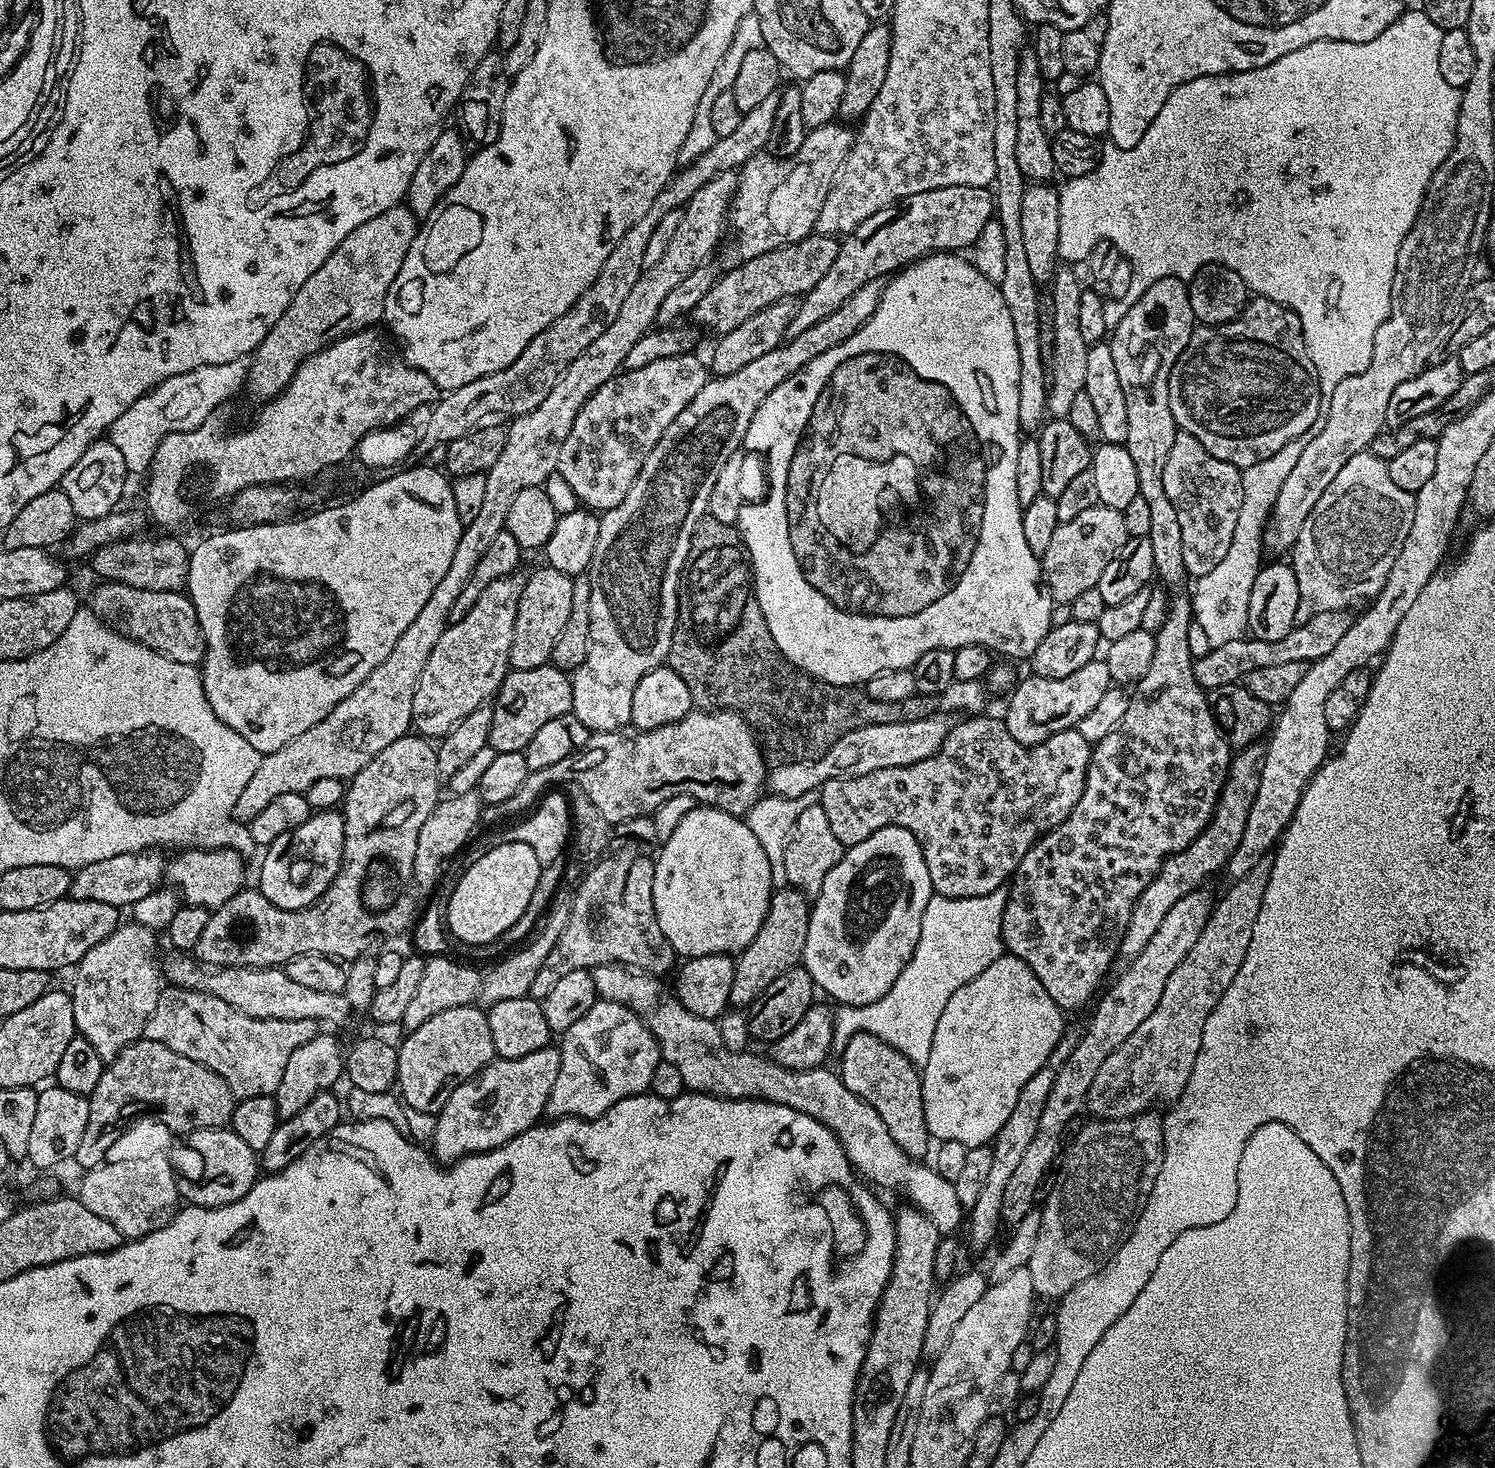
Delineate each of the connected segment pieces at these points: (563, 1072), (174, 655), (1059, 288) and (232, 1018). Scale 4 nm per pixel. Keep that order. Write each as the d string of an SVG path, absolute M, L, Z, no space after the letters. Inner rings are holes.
M597 999L594 1006L590 1006L590 1010L586 1010L586 1014L582 1014L582 1018L578 1018L578 1022L574 1022L574 1026L570 1026L570 1030L566 1030L562 1034L562 1042L559 1041L560 1065L558 1066L558 1078L554 1081L554 1086L550 1090L550 1098L546 1109L547 1115L552 1118L563 1118L566 1116L579 1116L581 1120L594 1120L597 1116L603 1116L605 1112L610 1110L610 1106L614 1106L620 1100L625 1100L631 1096L639 1096L647 1093L652 1086L654 1078L654 1066L658 1066L661 1062L660 1047L657 1046L656 1040L652 1036L652 1032L646 1027L640 1015L634 1010L630 1010L626 1006L622 1006L618 1002L610 1002L609 1000Z
M104 582L101 588L92 596L91 607L109 625L119 626L125 636L131 636L137 644L144 644L155 652L161 652L174 662L183 664L199 665L204 658L204 635L200 629L200 623L196 617L196 611L191 600L183 591L178 592L155 592L154 590L134 589L130 585Z
M1072 272L1055 273L1050 284L1054 298L1054 364L1053 374L1048 384L1048 416L1052 418L1067 418L1070 406L1079 392L1084 391L1084 383L1088 381L1090 365L1086 362L1086 354L1090 345L1081 335L1081 324L1078 323L1079 296L1082 283Z
M165 987L154 1010L144 1023L143 1039L162 1042L178 1054L214 1070L230 1086L232 1095L245 1100L272 1096L282 1082L290 1054L318 1034L317 1021L310 1018L275 1020L250 1018L234 1006L205 992Z

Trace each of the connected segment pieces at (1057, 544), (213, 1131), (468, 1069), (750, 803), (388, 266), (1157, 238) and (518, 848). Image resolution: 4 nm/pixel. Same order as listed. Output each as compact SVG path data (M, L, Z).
M1099 503L1090 510L1082 510L1070 522L1059 522L1046 552L1038 558L1042 583L1057 604L1071 604L1078 594L1096 587L1106 565L1122 550L1129 537L1123 512Z
M231 1127L207 1128L190 1132L187 1133L186 1140L188 1140L189 1150L196 1155L196 1173L189 1180L179 1181L180 1195L189 1205L197 1208L221 1208L230 1202L238 1202L238 1198L245 1196L256 1185L258 1179L257 1153L253 1152L250 1146L246 1146L246 1142L242 1142L242 1138L238 1138L238 1134L234 1134Z
M472 1004L442 1010L403 1038L405 1040L399 1041L396 1053L396 1084L401 1098L416 1112L439 1114L450 1094L479 1076L496 1056L485 1009Z
M693 710L678 722L667 724L654 730L641 732L640 729L629 726L619 732L593 732L591 736L595 740L606 740L606 806L598 806L598 811L602 814L602 818L608 820L609 825L616 826L616 824L622 823L623 820L636 820L639 816L647 817L659 804L666 802L666 798L674 798L674 794L690 794L701 805L721 808L724 812L729 812L732 816L738 817L743 817L747 814L762 796L760 786L762 790L762 785L766 780L766 765L764 766L766 756L748 723L736 712L727 710Z
M398 203L390 210L370 218L370 222L362 222L358 230L350 230L350 234L342 238L334 254L330 254L330 258L326 258L326 262L322 262L322 266L318 266L318 270L310 274L306 282L302 282L302 290L294 294L282 318L274 322L274 326L266 334L264 341L256 347L248 366L246 392L249 392L254 399L260 400L259 402L275 400L287 390L296 371L310 357L323 351L335 340L349 336L352 332L363 332L376 326L376 323L379 325L384 318L386 294L394 278L398 278L398 270L406 258L406 250L410 250L410 242L414 242L417 227L418 218L412 213L411 208Z
M1405 11L1393 24L1386 26L1386 30L1382 30L1382 34L1372 36L1370 42L1346 42L1345 40L1319 40L1318 42L1310 42L1310 46L1302 46L1302 50L1290 50L1288 54L1282 54L1282 58L1270 60L1266 66L1262 66L1261 68L1246 70L1245 72L1229 72L1222 76L1203 76L1202 78L1194 78L1190 82L1178 86L1178 90L1174 90L1174 94L1170 94L1170 98L1166 98L1166 106L1162 106L1162 110L1158 110L1154 122L1150 122L1150 126L1146 132L1142 134L1139 142L1133 144L1131 148L1105 147L1103 151L1101 151L1098 166L1093 172L1071 177L1071 179L1065 183L1068 185L1066 185L1065 188L1061 187L1059 189L1060 221L1058 222L1058 250L1060 251L1060 256L1063 257L1063 259L1083 261L1091 248L1098 243L1100 239L1108 239L1114 247L1118 248L1121 257L1128 260L1133 266L1133 278L1131 279L1130 290L1127 291L1122 301L1124 308L1134 306L1134 302L1138 302L1141 294L1150 286L1154 286L1154 282L1158 282L1162 278L1166 278L1167 276L1190 278L1204 264L1224 264L1230 270L1238 273L1256 296L1265 296L1267 300L1273 300L1274 302L1283 304L1285 308L1289 308L1298 318L1300 329L1304 335L1304 345L1310 354L1310 358L1316 364L1321 397L1327 398L1332 396L1334 394L1334 386L1338 386L1338 382L1342 378L1354 376L1357 372L1366 370L1366 366L1370 366L1372 339L1378 330L1378 326L1382 326L1382 322L1386 322L1386 318L1392 309L1394 270L1398 262L1398 250L1402 246L1402 238L1406 238L1406 234L1416 225L1420 215L1420 207L1424 201L1424 194L1428 191L1429 184L1432 183L1432 175L1435 174L1438 166L1442 162L1446 162L1446 158L1452 153L1452 147L1456 141L1456 123L1460 117L1461 93L1454 86L1450 86L1450 82L1446 82L1446 78L1442 78L1442 73L1438 70L1438 49L1442 46L1444 34L1444 29L1439 28L1434 22L1430 22L1430 18L1424 11Z
M500 842L497 848L492 848L489 852L484 852L464 873L460 876L460 881L452 888L452 897L446 904L446 928L449 933L453 932L464 944L488 944L499 940L501 934L510 930L518 918L530 906L530 898L538 895L536 887L540 884L542 869L538 862L538 854L526 846L526 842Z

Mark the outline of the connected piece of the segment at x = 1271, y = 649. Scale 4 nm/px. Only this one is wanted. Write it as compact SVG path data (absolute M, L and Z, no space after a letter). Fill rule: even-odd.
M1347 609L1322 611L1321 614L1310 618L1309 622L1292 628L1290 634L1276 642L1262 642L1256 637L1245 636L1242 639L1217 644L1206 655L1197 657L1193 661L1195 678L1206 690L1215 690L1222 685L1237 683L1250 670L1256 670L1259 667L1278 666L1279 663L1296 661L1312 663L1330 654L1353 622L1353 615Z

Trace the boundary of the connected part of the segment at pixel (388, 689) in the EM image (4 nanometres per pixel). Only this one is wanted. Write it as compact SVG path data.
M735 171L724 172L718 178L706 182L706 186L702 186L702 190L698 190L694 194L694 198L688 200L682 209L682 222L678 222L678 230L674 230L674 238L670 238L670 246L666 246L666 254L662 254L662 258L658 258L658 262L654 262L654 266L645 268L641 272L638 282L634 282L634 287L630 290L630 295L625 298L621 308L618 309L614 322L610 322L610 326L606 326L606 330L602 330L602 335L594 338L594 342L590 342L590 346L586 346L586 350L582 350L582 354L578 354L578 358L574 358L574 362L568 367L566 374L562 374L562 378L558 378L554 390L550 390L550 394L546 394L546 398L539 406L534 406L534 410L515 417L507 425L506 446L502 446L502 454L498 454L498 462L494 462L494 466L487 469L486 472L486 495L482 501L482 511L474 518L474 522L463 525L458 538L458 547L454 549L454 559L450 562L450 570L446 570L446 574L442 574L442 582L438 582L438 586L434 586L434 594L430 594L430 602L426 602L426 606L422 606L418 618L414 618L414 622L410 622L410 626L406 626L406 634L402 634L402 638L398 638L398 642L394 642L394 650L390 650L386 662L378 665L364 679L362 686L358 686L358 690L354 690L354 694L342 698L342 702L338 702L338 706L334 706L334 710L330 710L330 714L326 714L326 718L322 718L322 722L314 722L314 726L310 726L310 730L302 730L302 734L298 734L298 738L290 738L290 742L278 746L278 750L261 755L258 770L254 770L250 782L246 782L246 790L242 790L242 794L238 798L234 813L235 819L251 822L256 815L262 813L270 802L274 801L274 798L295 792L307 793L308 788L314 786L314 782L318 782L318 778L338 778L347 781L349 778L357 776L378 754L382 754L382 750L386 750L386 746L390 746L390 742L398 742L398 738L409 735L412 728L414 690L420 681L422 666L426 666L426 658L430 658L430 650L434 650L438 638L442 638L444 629L448 627L450 610L454 606L458 594L462 594L462 586L466 586L470 574L474 574L474 566L478 566L478 558L482 558L482 554L486 554L490 542L494 542L496 535L505 531L504 523L510 514L510 506L514 502L514 498L518 498L519 492L530 486L543 486L550 478L550 474L556 471L558 450L562 450L562 442L566 438L566 434L570 434L570 426L574 426L574 418L578 418L578 410L596 393L598 386L602 386L610 377L624 368L626 354L630 354L630 350L634 346L634 342L638 342L638 338L642 338L653 329L658 309L662 306L662 301L670 294L670 290L674 290L674 286L678 286L686 278L690 278L690 274L694 274L694 270L705 267L707 260L704 259L715 250L716 242L723 234L724 228L726 232L726 217L730 212L730 197L736 186L736 178Z

